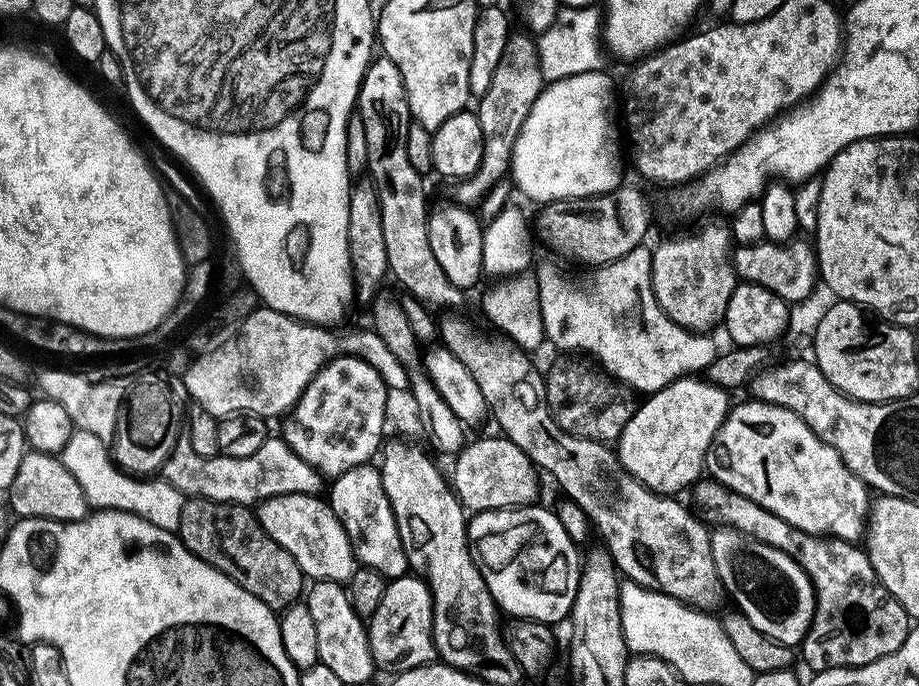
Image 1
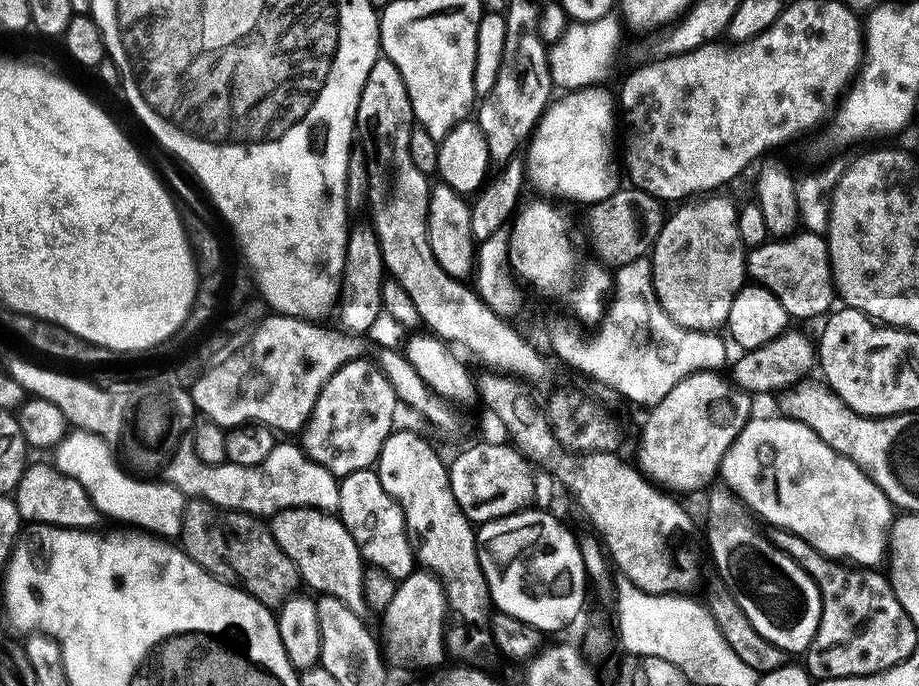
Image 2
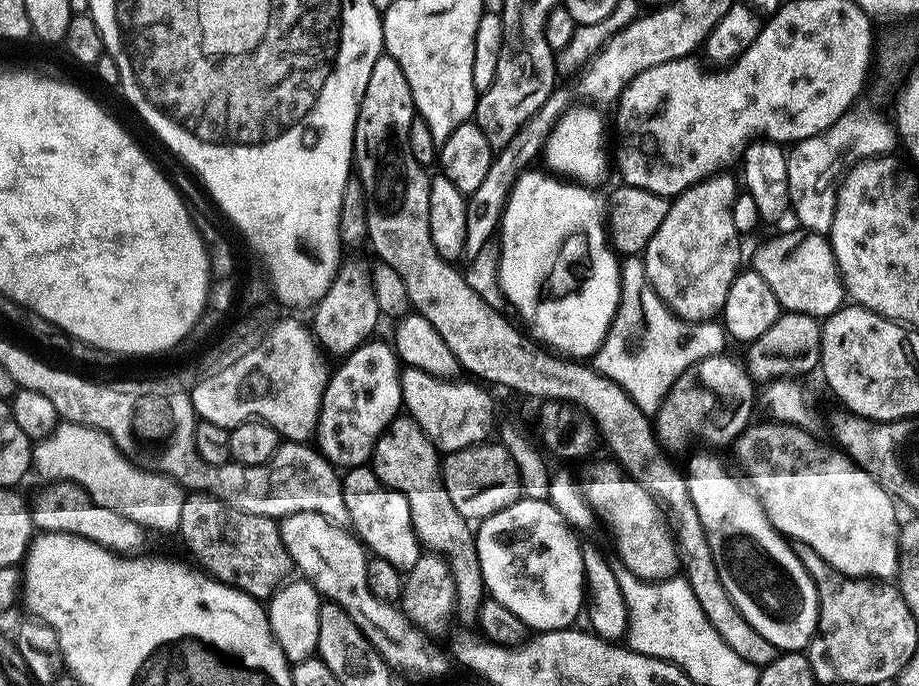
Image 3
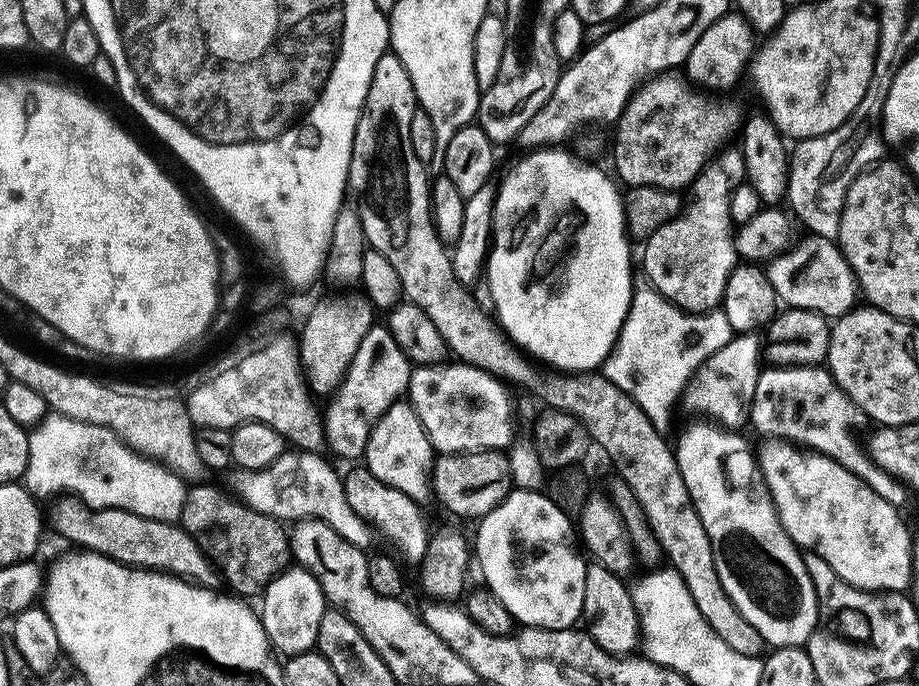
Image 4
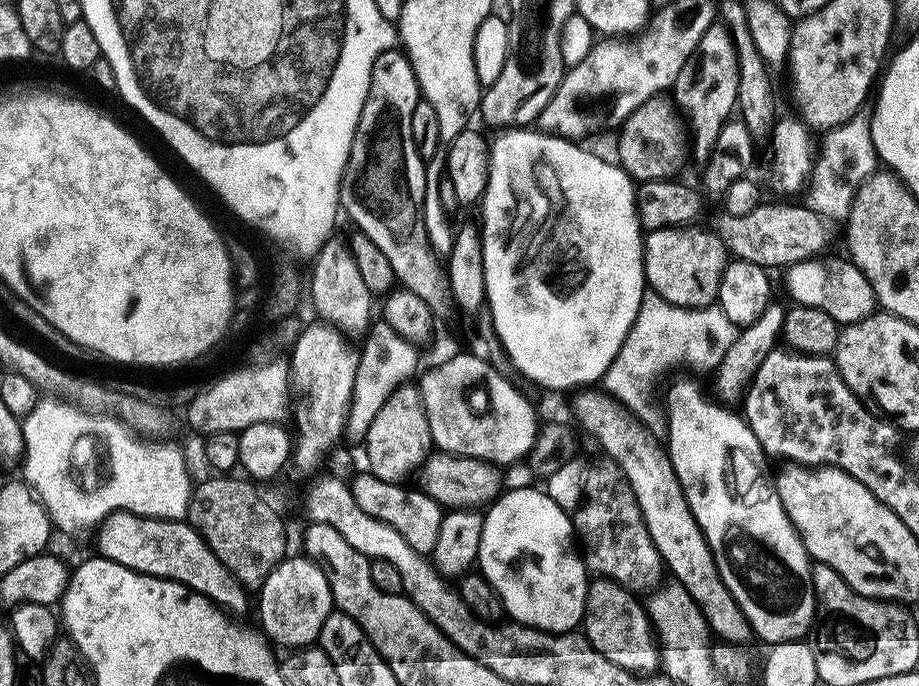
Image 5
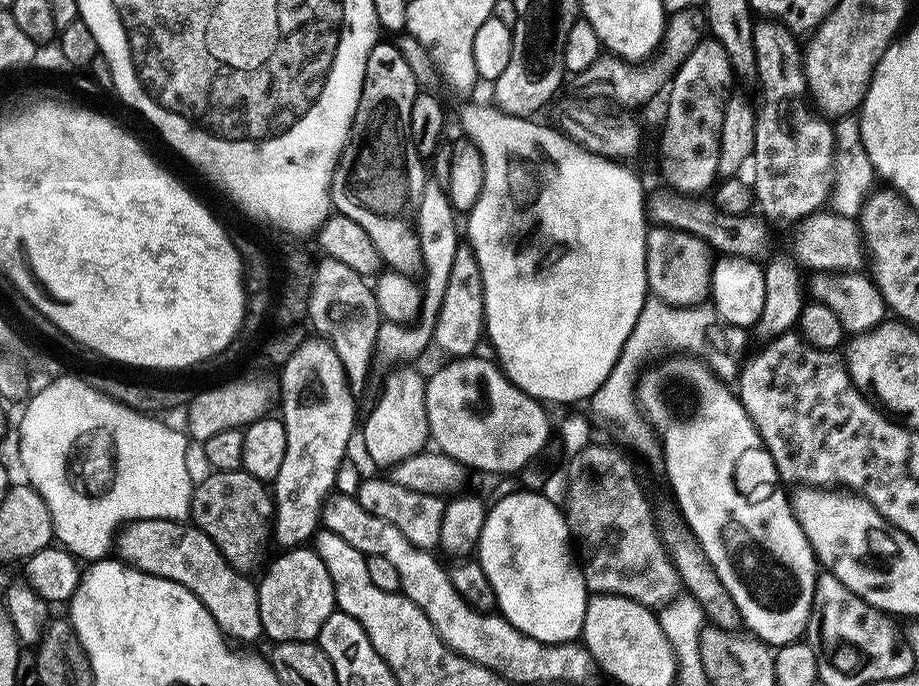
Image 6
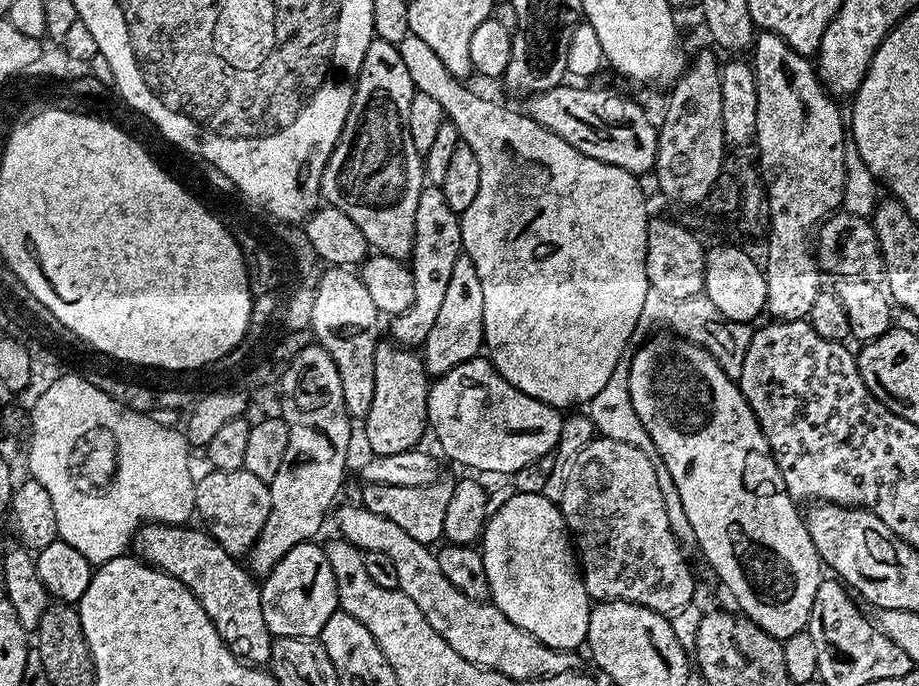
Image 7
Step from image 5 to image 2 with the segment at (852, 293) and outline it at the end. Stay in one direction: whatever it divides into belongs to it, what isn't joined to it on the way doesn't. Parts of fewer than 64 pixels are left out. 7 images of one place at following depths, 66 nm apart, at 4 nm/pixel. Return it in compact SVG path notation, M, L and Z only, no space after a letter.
M800 230L791 238L772 238L763 244L759 244L757 248L748 248L746 252L746 272L755 283L761 284L766 290L770 290L770 294L774 294L774 298L778 298L778 302L782 302L782 306L788 311L789 317L796 316L816 316L819 312L827 313L828 308L828 292L830 296L830 269L828 267L828 241L819 232L808 232Z

